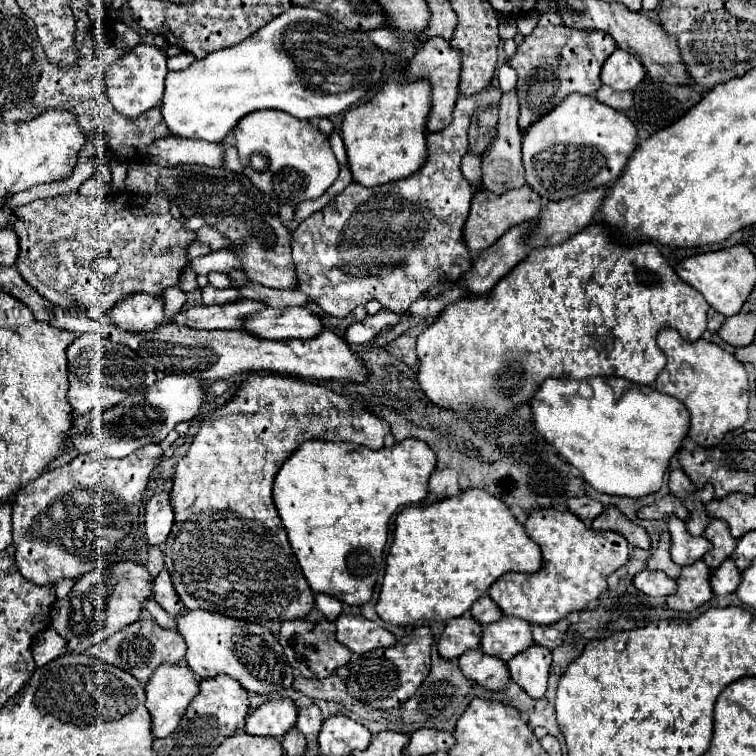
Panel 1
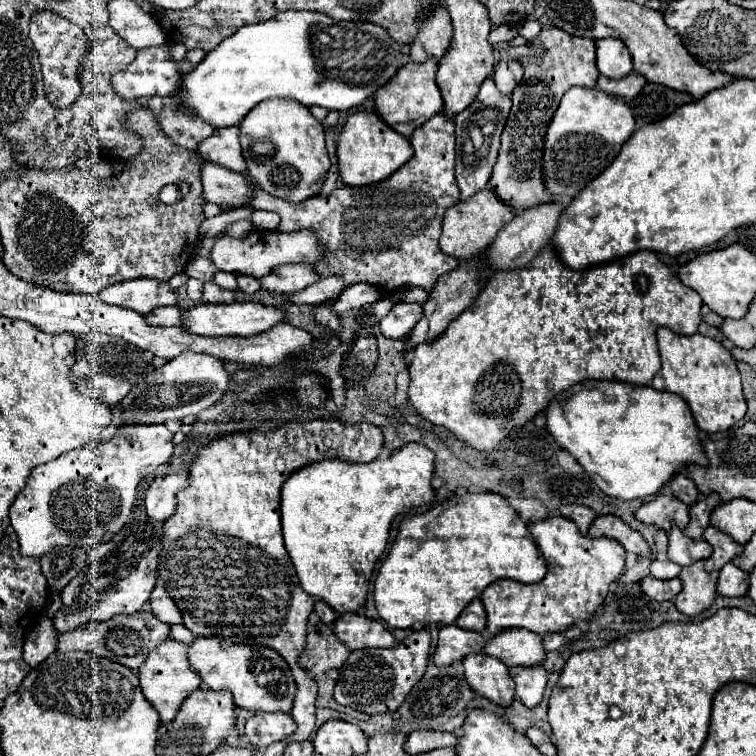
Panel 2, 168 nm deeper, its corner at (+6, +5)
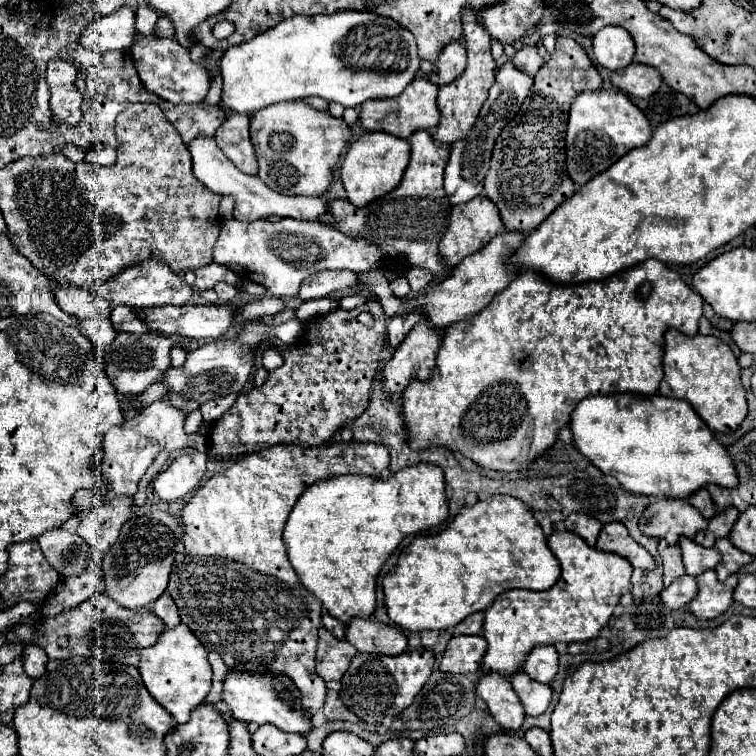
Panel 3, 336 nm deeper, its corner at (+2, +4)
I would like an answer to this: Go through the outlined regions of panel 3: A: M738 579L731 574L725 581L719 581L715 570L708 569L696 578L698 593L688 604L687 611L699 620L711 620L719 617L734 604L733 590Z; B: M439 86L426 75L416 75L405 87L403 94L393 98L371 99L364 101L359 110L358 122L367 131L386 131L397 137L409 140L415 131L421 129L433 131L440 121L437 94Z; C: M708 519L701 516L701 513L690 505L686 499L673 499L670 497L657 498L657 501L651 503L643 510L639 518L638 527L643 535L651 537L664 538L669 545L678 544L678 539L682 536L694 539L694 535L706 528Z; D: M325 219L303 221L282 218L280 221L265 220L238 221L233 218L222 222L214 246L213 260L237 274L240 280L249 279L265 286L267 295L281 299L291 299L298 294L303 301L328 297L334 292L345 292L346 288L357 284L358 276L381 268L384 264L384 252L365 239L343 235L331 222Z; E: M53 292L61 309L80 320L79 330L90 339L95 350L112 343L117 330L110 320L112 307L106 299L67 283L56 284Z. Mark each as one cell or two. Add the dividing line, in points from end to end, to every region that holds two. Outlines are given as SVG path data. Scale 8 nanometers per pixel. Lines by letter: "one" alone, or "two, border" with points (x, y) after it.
A: one
B: one
C: one
D: two, border (358, 275), (345, 269), (318, 270), (307, 276), (300, 283), (298, 293)
E: one

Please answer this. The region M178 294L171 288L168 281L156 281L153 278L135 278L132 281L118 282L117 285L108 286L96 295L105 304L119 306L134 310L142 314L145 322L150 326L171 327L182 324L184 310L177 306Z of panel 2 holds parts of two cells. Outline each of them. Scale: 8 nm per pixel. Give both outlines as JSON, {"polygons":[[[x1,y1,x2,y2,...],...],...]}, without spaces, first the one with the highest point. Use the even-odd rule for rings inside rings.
{"polygons":[[[135,278,108,286,96,295,105,304,134,310,137,314,149,314,161,306,176,306,178,294,168,281,153,278]],[[161,306,153,309,149,314,144,314,145,322,150,326,171,327,179,326,183,321,184,310,179,306]]]}

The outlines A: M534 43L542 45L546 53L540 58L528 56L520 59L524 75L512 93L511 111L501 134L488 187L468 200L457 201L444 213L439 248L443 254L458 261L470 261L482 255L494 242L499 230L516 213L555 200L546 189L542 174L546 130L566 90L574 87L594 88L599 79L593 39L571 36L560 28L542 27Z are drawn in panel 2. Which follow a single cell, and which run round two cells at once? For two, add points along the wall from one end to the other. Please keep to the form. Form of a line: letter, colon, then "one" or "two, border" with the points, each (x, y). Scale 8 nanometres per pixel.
A: two, border (488, 187), (502, 201), (515, 213)

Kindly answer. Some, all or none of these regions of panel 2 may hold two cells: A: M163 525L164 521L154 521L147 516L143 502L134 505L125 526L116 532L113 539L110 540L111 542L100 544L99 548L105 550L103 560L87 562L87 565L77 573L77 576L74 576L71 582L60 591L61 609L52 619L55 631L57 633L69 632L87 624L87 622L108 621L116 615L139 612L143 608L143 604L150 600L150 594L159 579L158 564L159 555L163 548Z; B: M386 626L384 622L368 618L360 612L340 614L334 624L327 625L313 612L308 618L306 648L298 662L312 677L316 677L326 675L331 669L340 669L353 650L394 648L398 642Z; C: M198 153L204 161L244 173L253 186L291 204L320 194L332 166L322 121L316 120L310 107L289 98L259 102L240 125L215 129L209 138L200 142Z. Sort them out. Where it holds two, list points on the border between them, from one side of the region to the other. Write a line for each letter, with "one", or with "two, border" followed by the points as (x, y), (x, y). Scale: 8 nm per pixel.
A: one
B: two, border (332, 625), (333, 632), (352, 650)
C: two, border (240, 125), (238, 138), (246, 163), (245, 173)

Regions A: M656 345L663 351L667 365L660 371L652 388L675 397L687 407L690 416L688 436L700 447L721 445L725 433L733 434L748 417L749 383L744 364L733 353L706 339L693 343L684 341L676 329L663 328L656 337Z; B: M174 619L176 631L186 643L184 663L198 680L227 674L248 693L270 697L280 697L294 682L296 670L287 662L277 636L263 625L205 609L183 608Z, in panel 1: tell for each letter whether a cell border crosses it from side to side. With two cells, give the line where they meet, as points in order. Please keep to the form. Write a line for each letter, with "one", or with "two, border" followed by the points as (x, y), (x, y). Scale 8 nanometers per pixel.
A: one
B: one

